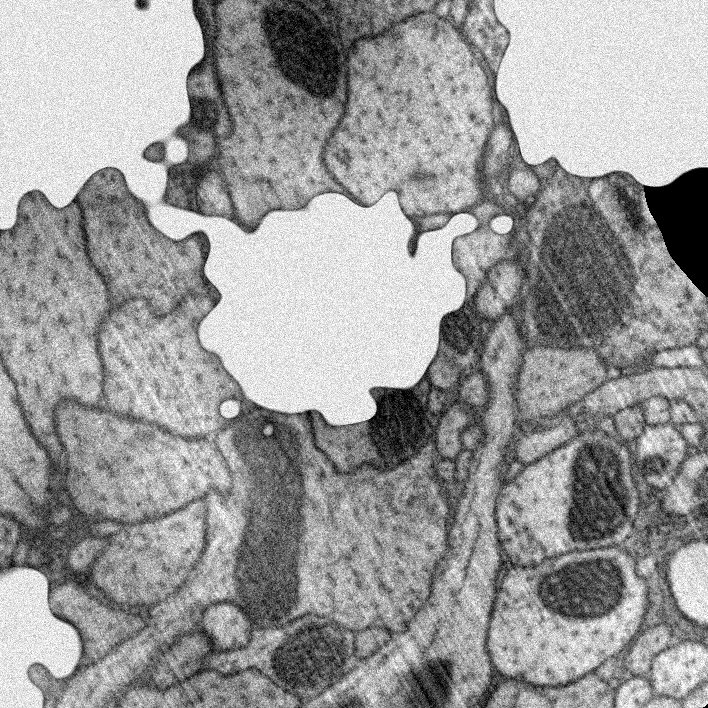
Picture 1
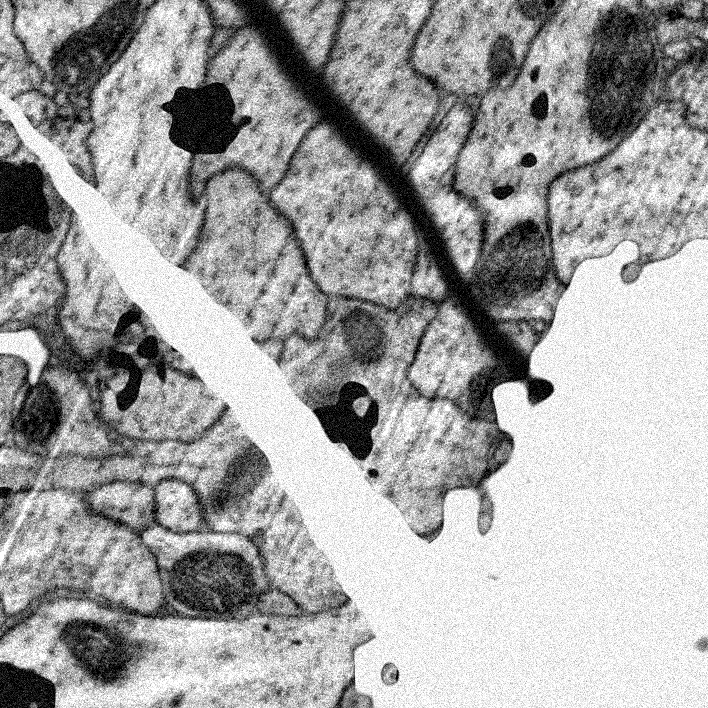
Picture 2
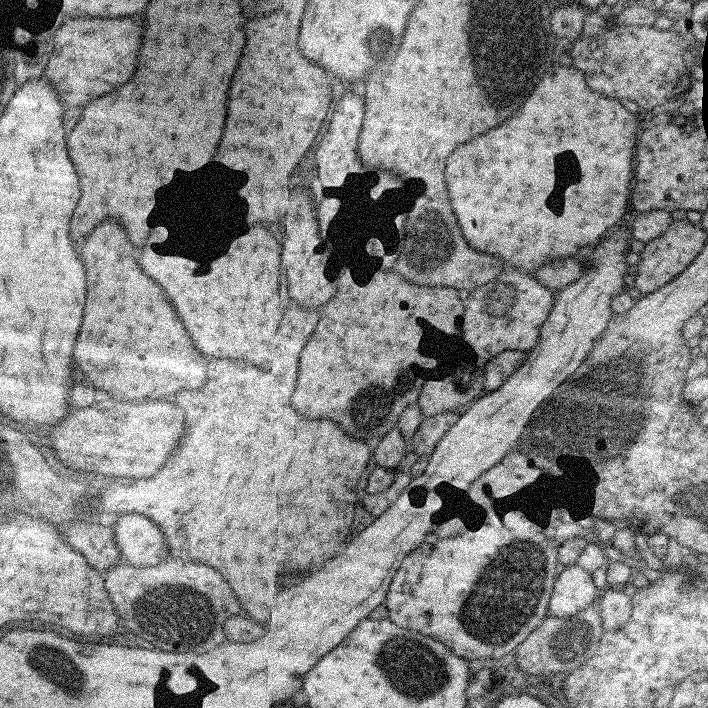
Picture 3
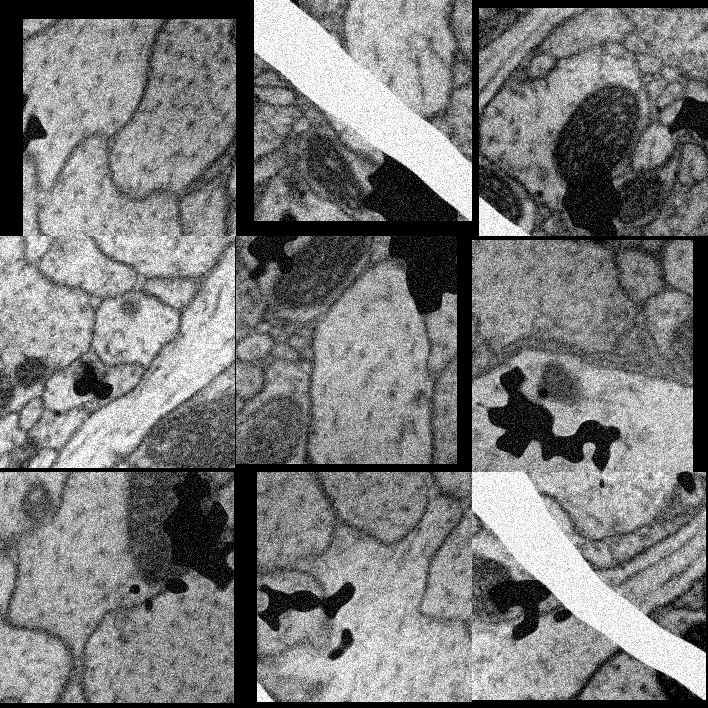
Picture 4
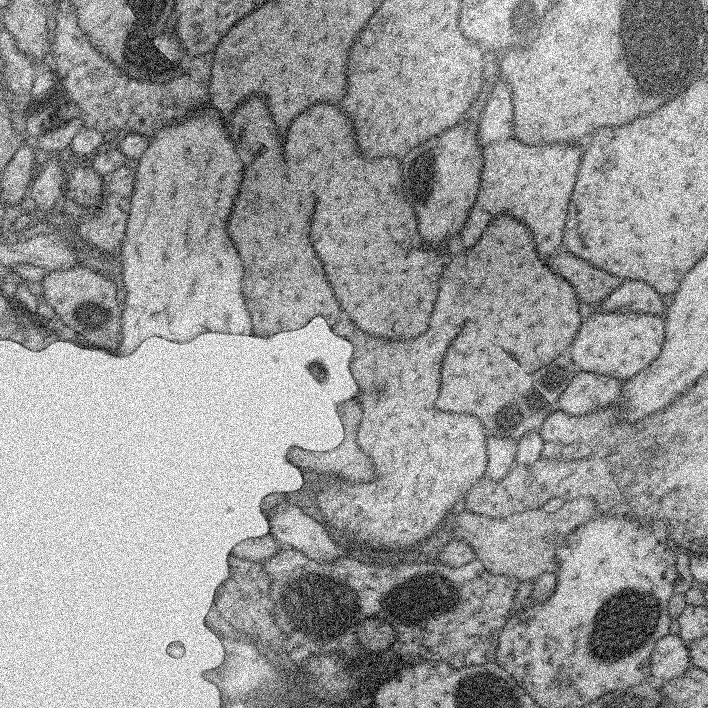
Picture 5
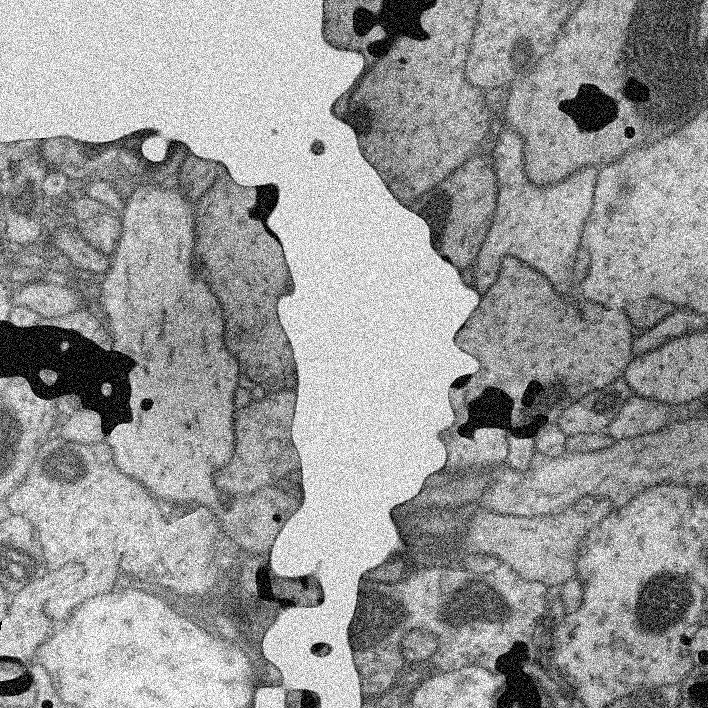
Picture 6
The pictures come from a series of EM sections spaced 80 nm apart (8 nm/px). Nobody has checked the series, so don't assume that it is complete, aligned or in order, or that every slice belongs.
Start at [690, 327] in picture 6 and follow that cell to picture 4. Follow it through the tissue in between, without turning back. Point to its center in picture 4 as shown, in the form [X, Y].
[178, 293]

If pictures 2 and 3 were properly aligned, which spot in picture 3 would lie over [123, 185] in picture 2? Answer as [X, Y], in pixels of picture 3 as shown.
[7, 259]

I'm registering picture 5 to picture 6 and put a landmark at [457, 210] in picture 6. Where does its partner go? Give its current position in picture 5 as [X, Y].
[448, 156]

